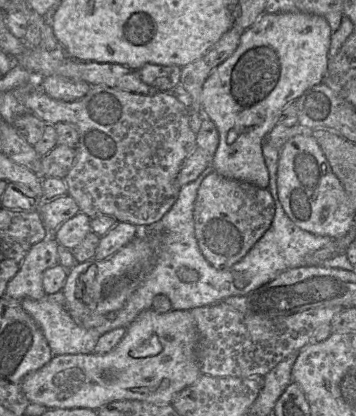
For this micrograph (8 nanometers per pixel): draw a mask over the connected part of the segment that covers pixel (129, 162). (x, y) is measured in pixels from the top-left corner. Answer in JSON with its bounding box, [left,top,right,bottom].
[22,85,196,229]

